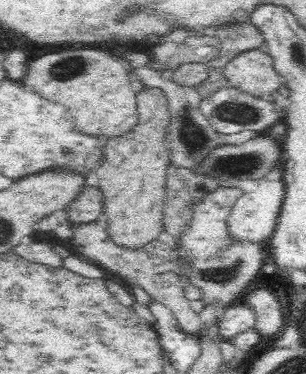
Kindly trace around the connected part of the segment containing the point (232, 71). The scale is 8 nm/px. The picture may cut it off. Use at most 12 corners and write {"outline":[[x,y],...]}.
{"outline":[[260,48],[225,59],[229,86],[272,96],[285,83]]}

